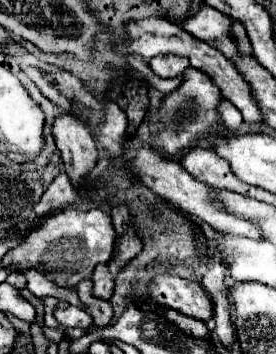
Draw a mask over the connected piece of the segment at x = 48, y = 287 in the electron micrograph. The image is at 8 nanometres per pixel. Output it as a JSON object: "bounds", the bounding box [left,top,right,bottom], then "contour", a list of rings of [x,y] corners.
{"bounds":[17,268,81,304],"contour":[[[17,268],[17,272],[21,272],[21,274],[27,276],[27,288],[35,296],[39,296],[39,298],[43,298],[43,296],[55,296],[59,300],[67,300],[69,304],[81,304],[75,290],[71,290],[71,292],[63,290],[53,280],[47,280],[41,270],[35,270],[35,268]]]}

